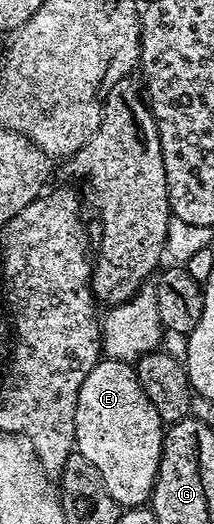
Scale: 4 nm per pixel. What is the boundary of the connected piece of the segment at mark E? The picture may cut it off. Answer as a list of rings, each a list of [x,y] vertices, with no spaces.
[[[101,359],[93,371],[85,375],[85,383],[81,383],[81,391],[77,395],[75,447],[78,453],[85,455],[85,459],[89,459],[89,463],[93,463],[93,467],[97,467],[97,475],[101,475],[105,483],[105,491],[109,491],[109,495],[113,495],[121,507],[143,507],[150,502],[159,461],[163,457],[164,432],[165,422],[157,415],[153,403],[149,403],[145,391],[139,386],[134,364]]]

